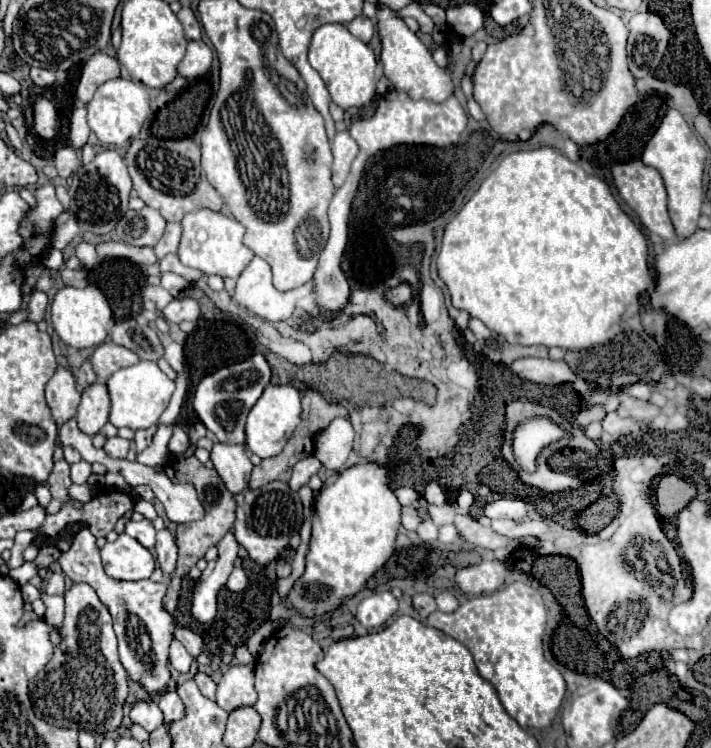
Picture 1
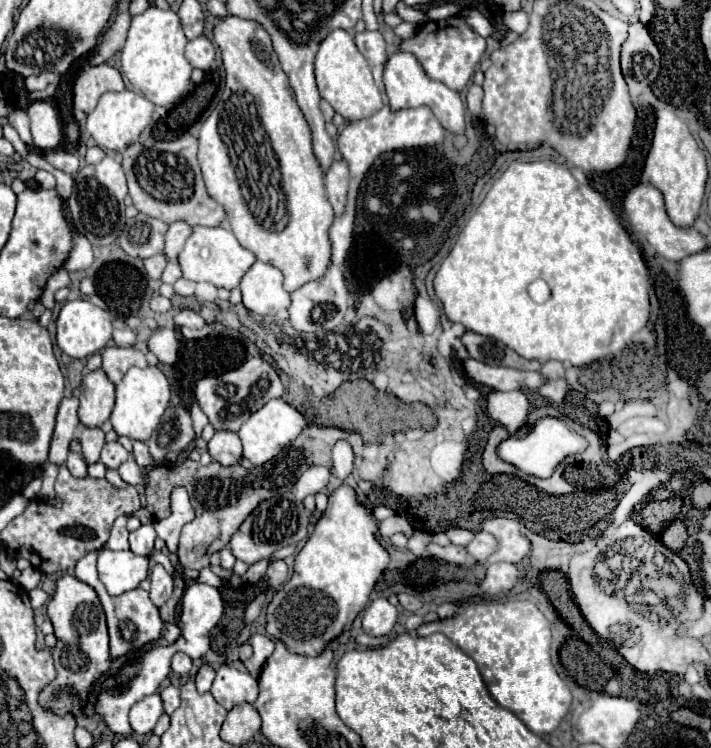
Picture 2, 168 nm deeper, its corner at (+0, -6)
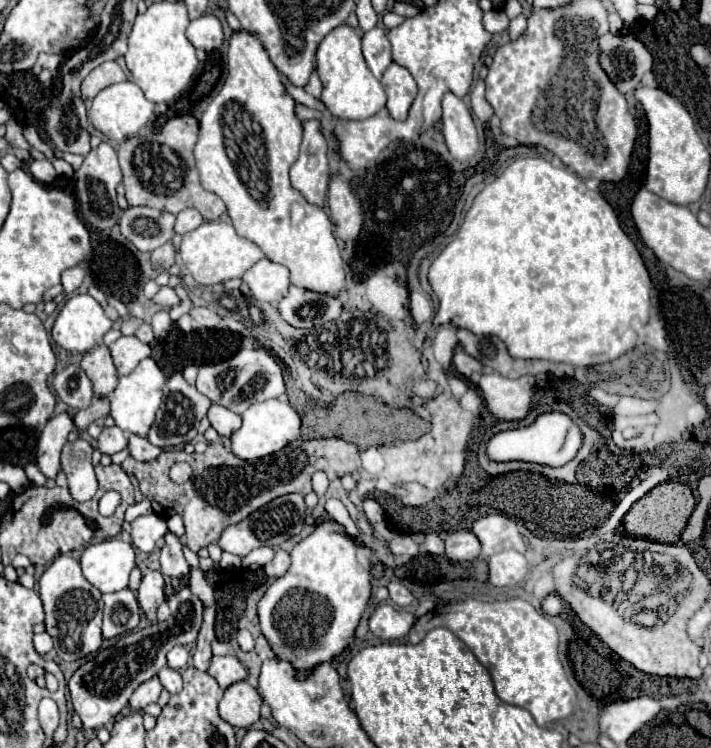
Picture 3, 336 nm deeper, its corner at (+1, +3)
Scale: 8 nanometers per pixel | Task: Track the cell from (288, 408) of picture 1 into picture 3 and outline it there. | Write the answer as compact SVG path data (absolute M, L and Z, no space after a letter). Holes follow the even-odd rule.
M269 399L263 403L255 403L243 413L241 429L231 435L231 445L233 445L231 451L241 459L259 459L259 457L271 455L271 453L283 449L293 439L297 439L299 427L301 427L301 419L287 401Z

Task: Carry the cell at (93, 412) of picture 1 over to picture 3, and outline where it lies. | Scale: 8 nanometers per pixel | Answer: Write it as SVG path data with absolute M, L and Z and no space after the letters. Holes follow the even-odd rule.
M99 345L93 351L85 353L81 359L81 367L93 383L95 397L107 397L117 387L115 365L113 365L113 359L105 345Z

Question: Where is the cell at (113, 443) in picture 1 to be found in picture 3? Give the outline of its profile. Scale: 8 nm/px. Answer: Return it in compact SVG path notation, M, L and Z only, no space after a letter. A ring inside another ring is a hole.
M117 425L103 427L101 435L97 437L97 449L105 455L115 455L117 451L127 447L127 433L121 431Z

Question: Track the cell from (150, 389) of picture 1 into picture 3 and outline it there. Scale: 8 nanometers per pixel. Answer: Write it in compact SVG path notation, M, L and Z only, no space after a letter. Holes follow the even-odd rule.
M151 357L143 359L135 367L133 373L119 377L117 389L109 395L111 417L115 419L115 425L121 427L127 433L135 433L135 435L145 437L147 431L149 431L149 427L151 427L151 423L155 421L155 411L161 405L161 391L163 391L165 381L167 381L167 377L163 375L163 371L159 369L159 365Z

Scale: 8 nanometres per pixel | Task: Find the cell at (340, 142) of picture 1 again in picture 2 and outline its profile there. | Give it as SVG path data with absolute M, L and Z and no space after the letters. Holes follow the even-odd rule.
M336 160L332 164L332 168L326 172L326 196L334 208L334 214L340 216L344 212L344 204L346 204L346 192L348 192L348 166L344 164L344 160Z

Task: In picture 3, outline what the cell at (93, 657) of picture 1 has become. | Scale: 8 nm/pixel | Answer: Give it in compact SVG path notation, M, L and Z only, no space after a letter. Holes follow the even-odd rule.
M69 555L57 557L51 567L39 579L39 595L45 607L45 627L53 637L55 651L63 661L77 661L87 657L89 653L99 651L101 637L101 619L103 619L103 599L97 587L91 587L87 579L83 579L79 561Z

